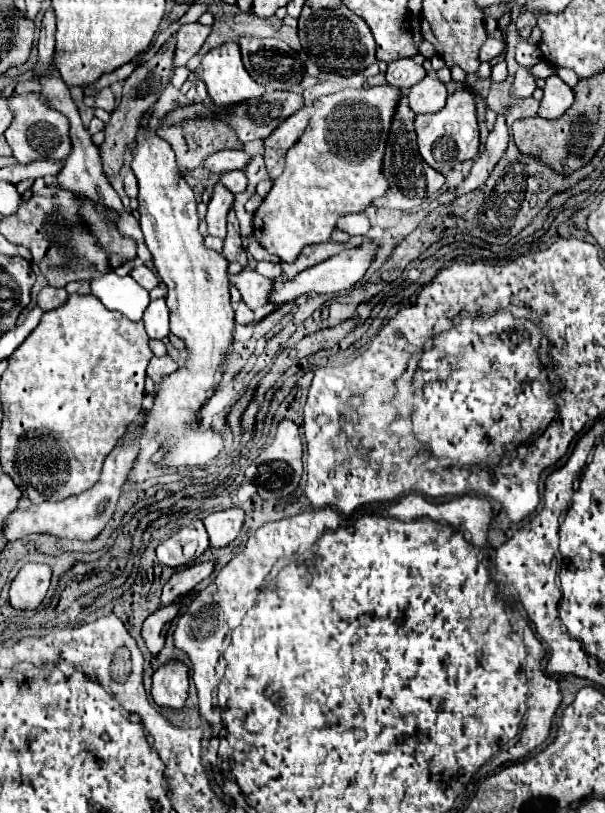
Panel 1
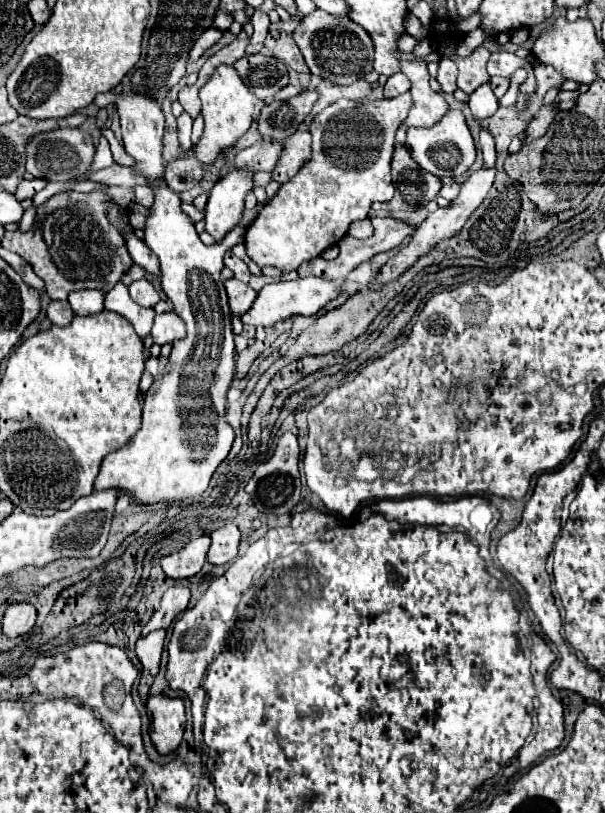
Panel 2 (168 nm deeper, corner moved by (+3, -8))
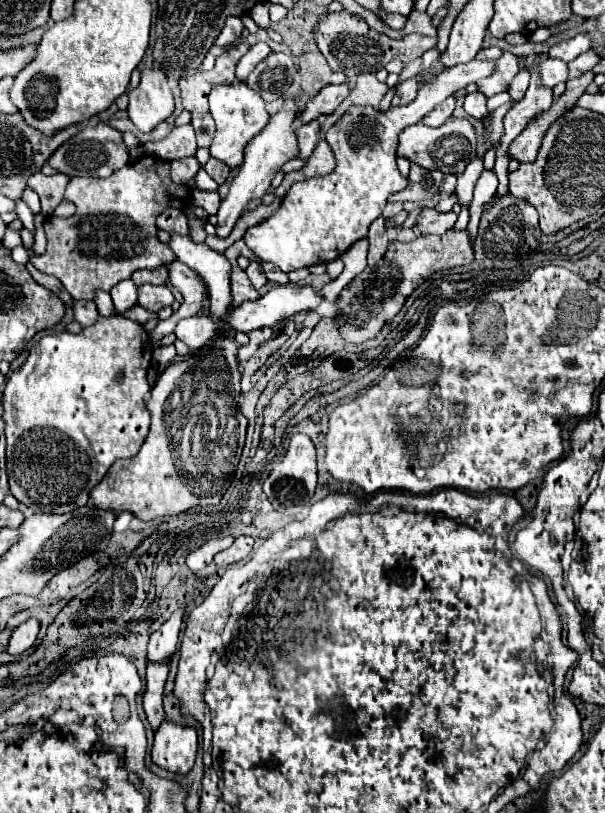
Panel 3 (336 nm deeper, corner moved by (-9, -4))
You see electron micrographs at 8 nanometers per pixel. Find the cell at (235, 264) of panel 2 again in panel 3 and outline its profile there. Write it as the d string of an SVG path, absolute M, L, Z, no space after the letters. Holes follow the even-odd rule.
M251 261L251 263L249 263L249 267L245 269L245 273L249 275L249 279L251 279L253 287L257 287L257 289L261 289L261 287L267 283L265 273L263 273L263 269L261 269L261 265L259 265L259 263L255 263L255 261Z

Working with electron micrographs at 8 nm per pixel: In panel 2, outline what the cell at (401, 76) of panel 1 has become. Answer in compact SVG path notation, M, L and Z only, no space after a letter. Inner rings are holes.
M395 73L395 75L391 75L391 77L387 79L387 83L385 83L385 97L391 99L391 97L397 97L397 95L401 95L401 93L407 93L409 87L411 87L409 79L407 79L403 73Z

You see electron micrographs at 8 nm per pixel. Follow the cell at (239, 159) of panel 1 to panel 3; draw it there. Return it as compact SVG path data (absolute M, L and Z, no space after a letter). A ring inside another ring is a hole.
M311 121L307 125L301 125L295 135L297 135L297 147L299 147L299 155L297 159L307 159L313 151L313 147L317 145L317 133L319 133L319 123Z

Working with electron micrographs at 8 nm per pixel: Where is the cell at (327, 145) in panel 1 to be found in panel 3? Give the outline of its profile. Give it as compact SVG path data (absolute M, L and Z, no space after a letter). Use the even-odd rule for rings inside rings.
M469 61L457 67L449 67L443 69L437 79L431 79L427 83L423 83L419 87L419 93L415 97L413 103L409 105L401 105L401 107L389 107L387 111L375 111L371 105L353 105L345 111L345 115L325 133L325 139L329 143L329 147L333 149L337 167L327 173L327 175L317 175L313 179L295 183L291 187L291 191L283 197L281 207L269 217L265 219L265 223L259 223L257 227L251 227L245 233L245 243L247 247L263 261L269 261L273 265L277 265L281 271L289 273L293 269L299 267L309 267L309 265L317 265L317 263L327 263L331 259L337 259L339 255L343 255L355 241L365 239L369 225L381 215L387 197L391 193L399 193L407 187L409 179L405 175L401 175L401 171L397 169L397 145L399 145L399 135L405 127L421 121L431 109L435 109L439 103L443 103L449 95L453 95L455 91L463 89L469 83L475 83L487 75L493 73L493 61Z

